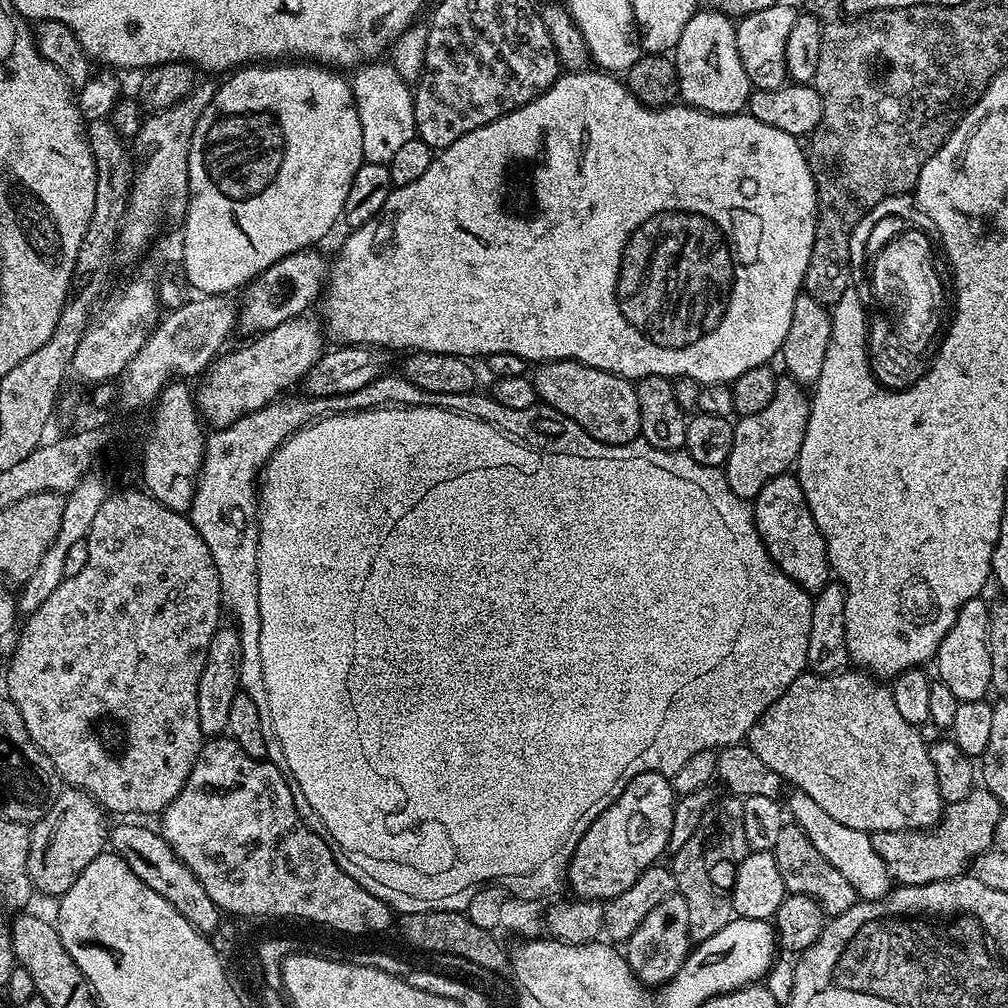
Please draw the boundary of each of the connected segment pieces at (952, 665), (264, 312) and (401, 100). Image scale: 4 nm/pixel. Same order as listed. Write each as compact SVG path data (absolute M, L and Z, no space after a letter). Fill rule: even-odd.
M984 598L966 602L966 606L958 610L958 618L954 626L950 626L946 638L942 638L934 657L937 672L935 675L939 683L950 686L954 698L958 698L961 702L985 699L992 687L988 645L988 605L989 601Z
M316 250L295 252L274 262L243 289L244 301L238 304L239 327L252 332L248 334L263 334L274 330L274 326L282 326L282 322L303 317L307 313L304 311L321 299L329 271L329 261L324 261Z
M391 62L359 65L354 75L356 77L351 77L350 83L352 97L356 100L358 122L362 126L362 154L367 163L387 165L404 143L417 139L413 89Z

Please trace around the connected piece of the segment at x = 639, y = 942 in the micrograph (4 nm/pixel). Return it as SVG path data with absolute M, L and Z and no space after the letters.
M674 895L661 902L642 921L642 926L626 941L626 959L632 973L645 986L659 986L672 980L674 974L684 965L694 941L690 934L690 909L686 907L686 898Z

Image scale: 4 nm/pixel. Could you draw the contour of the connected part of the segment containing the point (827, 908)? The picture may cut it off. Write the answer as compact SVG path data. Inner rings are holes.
M786 822L778 834L778 842L774 842L771 851L778 862L778 874L782 874L785 893L793 896L809 896L818 902L825 917L831 918L850 910L850 906L858 903L854 886L842 878L842 870L834 870L818 850L814 850L814 842L794 823Z

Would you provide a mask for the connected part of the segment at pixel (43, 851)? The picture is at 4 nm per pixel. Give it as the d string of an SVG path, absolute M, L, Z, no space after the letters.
M65 787L50 810L31 825L28 838L28 873L37 893L59 898L106 848L105 809L77 788Z

